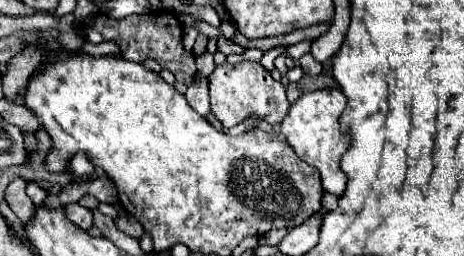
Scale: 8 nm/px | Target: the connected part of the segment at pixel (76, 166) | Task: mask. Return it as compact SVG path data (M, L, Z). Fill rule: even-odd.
M77 154L77 156L69 162L69 168L71 168L71 172L73 172L77 178L87 178L87 176L91 176L91 174L95 172L93 164L85 158L85 154Z

